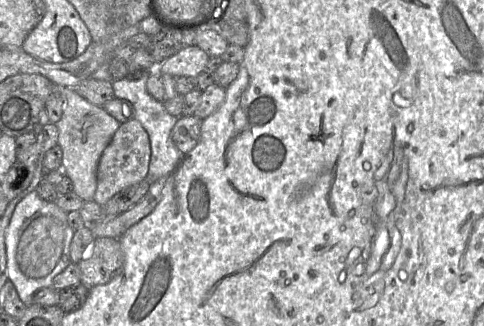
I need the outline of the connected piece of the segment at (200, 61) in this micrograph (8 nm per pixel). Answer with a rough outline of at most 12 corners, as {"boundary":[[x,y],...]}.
{"boundary":[[186,46],[159,65],[172,77],[197,77],[209,55]]}

